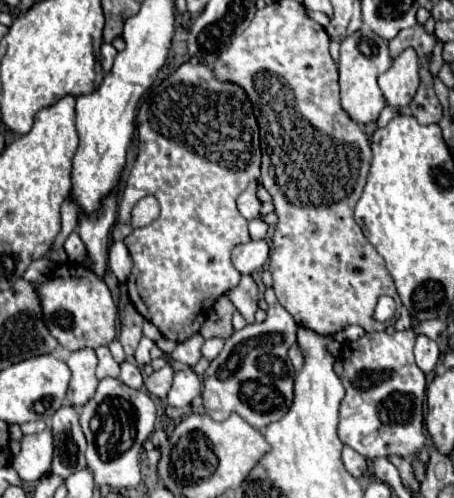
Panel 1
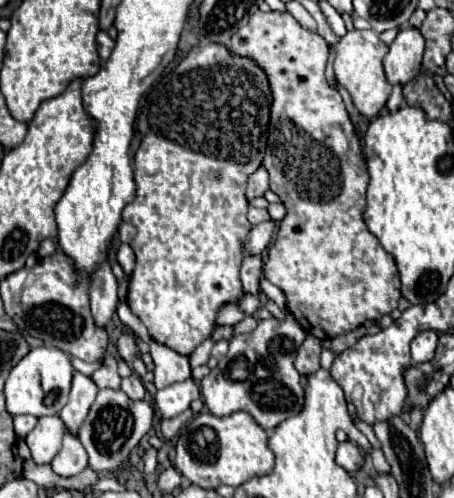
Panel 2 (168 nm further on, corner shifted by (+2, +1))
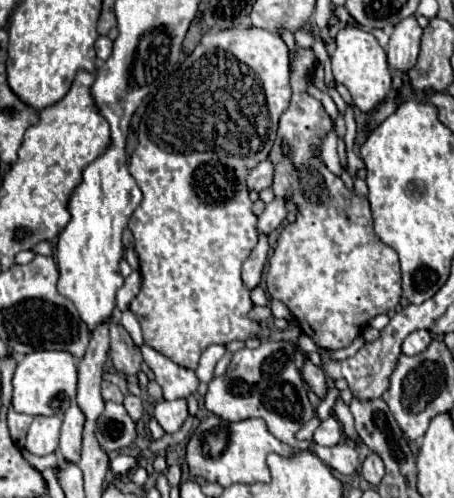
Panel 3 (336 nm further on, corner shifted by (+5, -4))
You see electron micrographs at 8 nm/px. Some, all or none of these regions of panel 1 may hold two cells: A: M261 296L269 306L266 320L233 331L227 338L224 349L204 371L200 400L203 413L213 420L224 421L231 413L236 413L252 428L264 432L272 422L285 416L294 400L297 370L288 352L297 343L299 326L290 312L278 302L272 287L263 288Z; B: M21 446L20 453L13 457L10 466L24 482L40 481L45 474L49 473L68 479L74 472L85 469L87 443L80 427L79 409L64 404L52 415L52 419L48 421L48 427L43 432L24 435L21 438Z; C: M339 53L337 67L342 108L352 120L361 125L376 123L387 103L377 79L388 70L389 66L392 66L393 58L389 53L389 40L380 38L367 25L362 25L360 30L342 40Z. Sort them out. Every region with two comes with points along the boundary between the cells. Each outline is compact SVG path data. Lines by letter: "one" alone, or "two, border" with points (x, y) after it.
A: one
B: two, border (48, 425), (53, 437), (51, 472)
C: one

